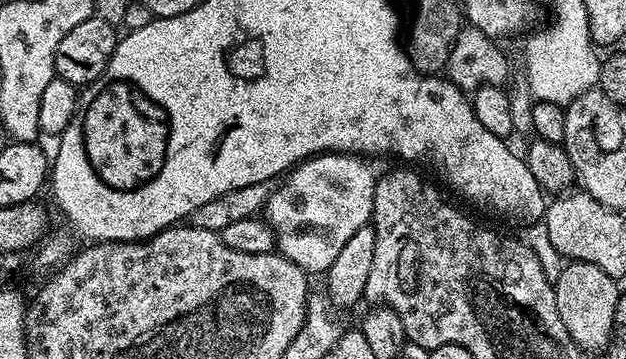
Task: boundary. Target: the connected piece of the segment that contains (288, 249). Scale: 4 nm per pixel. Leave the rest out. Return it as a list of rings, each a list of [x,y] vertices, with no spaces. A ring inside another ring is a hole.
[[[322,153],[308,161],[302,161],[280,182],[282,185],[274,193],[272,190],[268,194],[263,217],[273,228],[275,245],[282,257],[295,263],[309,275],[324,274],[331,263],[335,263],[347,239],[351,239],[351,235],[355,235],[359,227],[370,224],[373,216],[373,188],[377,186],[377,177],[369,165],[372,164],[360,155]]]

